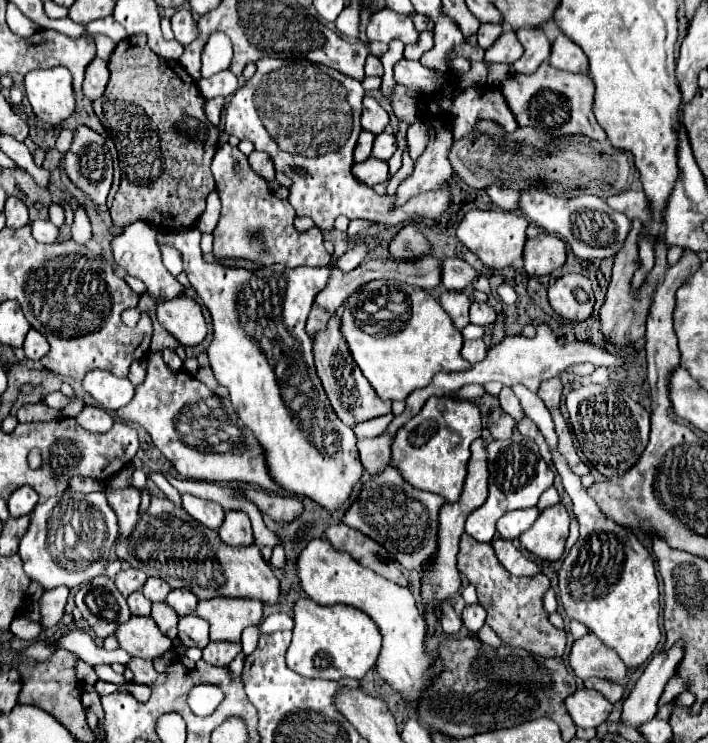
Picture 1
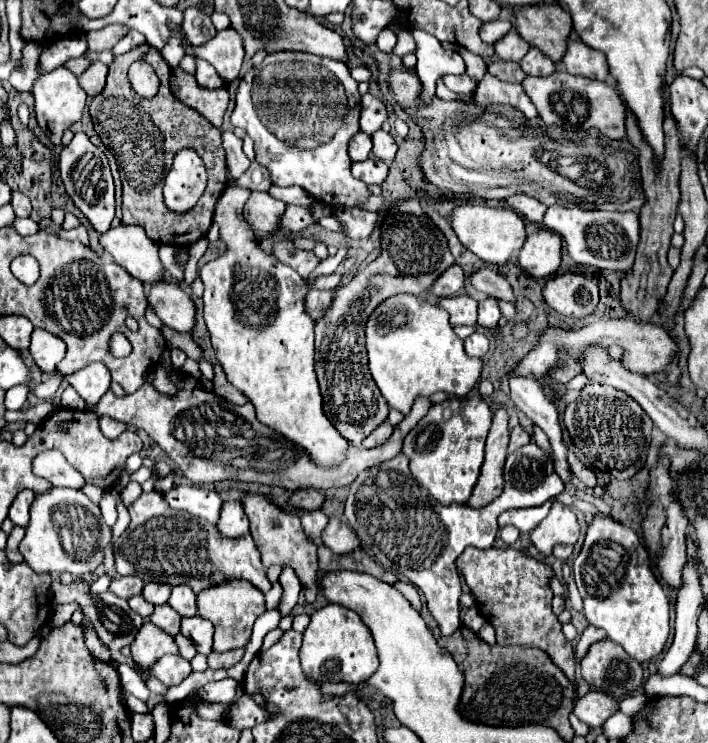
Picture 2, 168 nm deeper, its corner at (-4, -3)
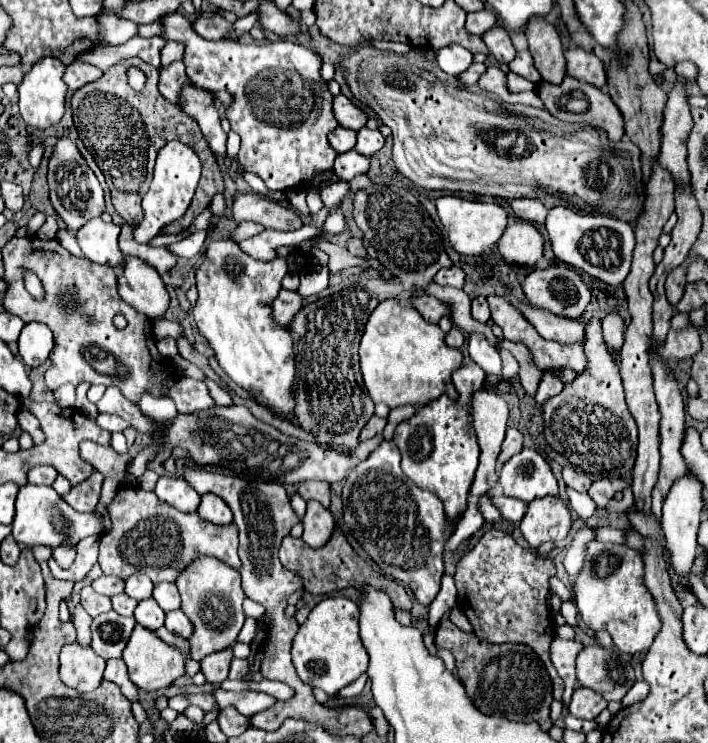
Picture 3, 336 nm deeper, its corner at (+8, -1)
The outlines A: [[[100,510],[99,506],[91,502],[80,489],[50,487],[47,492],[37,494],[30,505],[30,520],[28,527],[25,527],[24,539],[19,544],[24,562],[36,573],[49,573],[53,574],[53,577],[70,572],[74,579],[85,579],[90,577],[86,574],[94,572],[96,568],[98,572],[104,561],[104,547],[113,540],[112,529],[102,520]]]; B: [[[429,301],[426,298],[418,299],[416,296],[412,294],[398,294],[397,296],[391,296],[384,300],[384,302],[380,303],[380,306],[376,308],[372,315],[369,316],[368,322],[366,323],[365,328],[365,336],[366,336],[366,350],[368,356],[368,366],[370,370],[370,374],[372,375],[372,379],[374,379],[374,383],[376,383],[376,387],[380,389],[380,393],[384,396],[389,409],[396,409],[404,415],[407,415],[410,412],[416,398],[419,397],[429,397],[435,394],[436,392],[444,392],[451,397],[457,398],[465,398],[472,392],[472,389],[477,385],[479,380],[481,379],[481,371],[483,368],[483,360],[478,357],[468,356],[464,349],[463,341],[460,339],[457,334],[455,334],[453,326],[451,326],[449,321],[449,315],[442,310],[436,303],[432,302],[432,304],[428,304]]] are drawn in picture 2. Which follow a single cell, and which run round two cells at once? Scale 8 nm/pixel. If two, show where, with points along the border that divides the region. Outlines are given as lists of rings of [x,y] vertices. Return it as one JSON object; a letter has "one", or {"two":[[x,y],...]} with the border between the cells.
{"A":"one","B":"one"}

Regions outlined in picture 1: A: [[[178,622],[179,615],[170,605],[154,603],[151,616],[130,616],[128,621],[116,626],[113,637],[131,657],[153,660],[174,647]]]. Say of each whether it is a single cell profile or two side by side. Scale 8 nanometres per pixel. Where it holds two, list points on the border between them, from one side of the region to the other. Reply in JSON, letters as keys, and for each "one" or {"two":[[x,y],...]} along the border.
{"A":{"two":[[151,615],[155,624],[172,640]]}}

